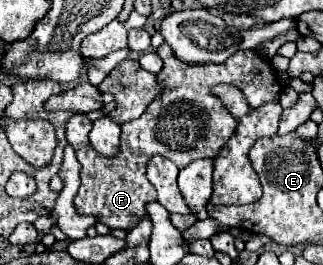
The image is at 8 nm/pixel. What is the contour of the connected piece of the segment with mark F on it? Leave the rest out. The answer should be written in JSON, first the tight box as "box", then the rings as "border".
{"box":[67,42,281,230],"border":[[[163,42],[157,48],[163,60],[163,70],[157,74],[159,84],[163,84],[163,94],[159,100],[151,102],[149,108],[131,122],[121,126],[121,150],[115,156],[95,154],[89,142],[91,120],[85,114],[77,114],[67,120],[67,142],[75,148],[77,160],[81,164],[81,186],[73,200],[77,214],[95,216],[101,224],[109,228],[131,230],[147,216],[147,204],[155,202],[155,188],[145,176],[147,160],[155,154],[167,156],[179,168],[199,158],[215,158],[225,142],[237,128],[237,120],[227,112],[223,102],[211,94],[215,84],[237,86],[251,108],[259,108],[267,102],[279,100],[281,84],[267,58],[261,58],[253,50],[241,50],[229,56],[223,64],[189,64],[175,58],[173,50]]]}

